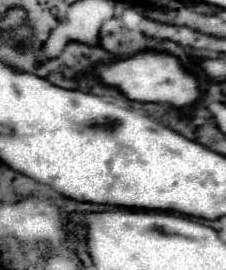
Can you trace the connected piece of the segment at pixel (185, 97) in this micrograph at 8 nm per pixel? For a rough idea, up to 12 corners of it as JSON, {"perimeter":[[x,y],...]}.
{"perimeter":[[140,52],[102,64],[102,82],[130,100],[190,108],[196,76],[178,58]]}

